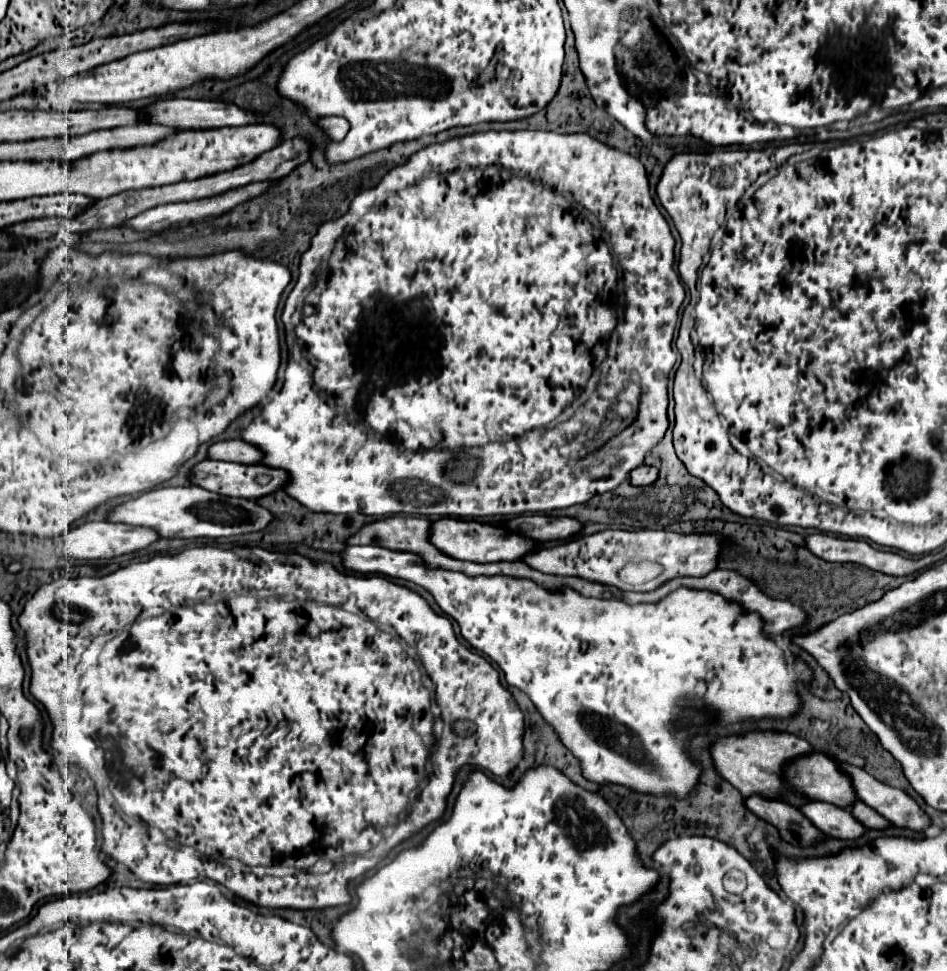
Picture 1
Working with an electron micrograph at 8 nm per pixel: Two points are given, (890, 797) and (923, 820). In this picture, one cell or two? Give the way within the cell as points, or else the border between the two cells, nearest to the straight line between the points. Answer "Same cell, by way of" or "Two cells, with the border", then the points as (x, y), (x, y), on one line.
Same cell, by way of (897, 793)

